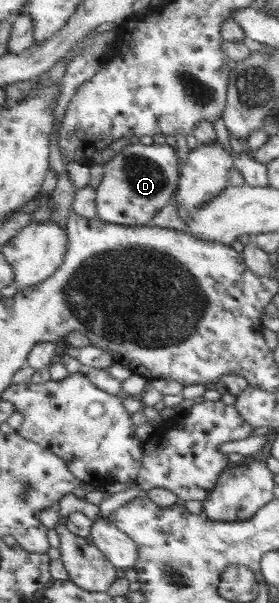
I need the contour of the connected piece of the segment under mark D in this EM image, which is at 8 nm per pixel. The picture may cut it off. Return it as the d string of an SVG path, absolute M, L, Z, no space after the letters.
M167 143L126 145L104 167L103 180L96 190L97 217L125 227L151 222L175 195L180 178L176 150Z

